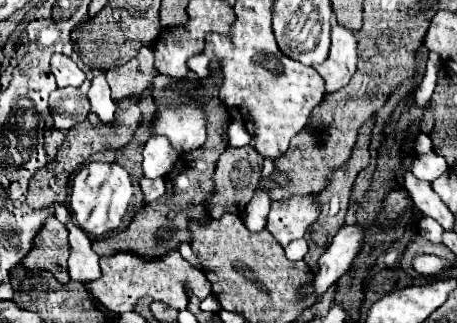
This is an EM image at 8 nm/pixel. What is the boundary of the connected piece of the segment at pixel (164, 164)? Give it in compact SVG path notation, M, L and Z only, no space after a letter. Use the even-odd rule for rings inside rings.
M155 135L147 141L143 149L143 173L149 179L165 177L173 165L177 163L177 151L171 147L169 139L163 139L161 135Z

